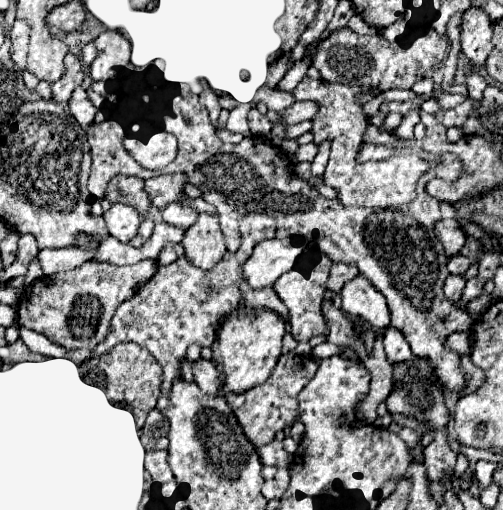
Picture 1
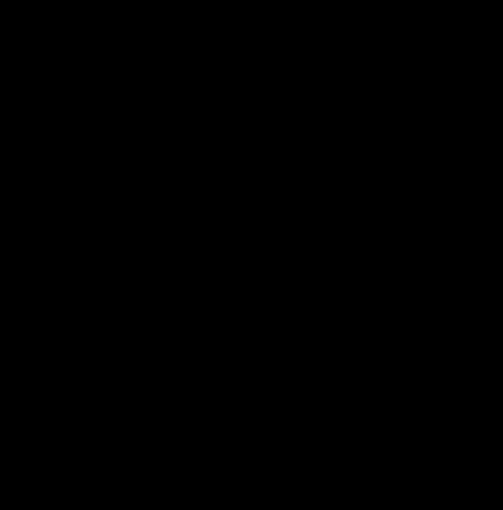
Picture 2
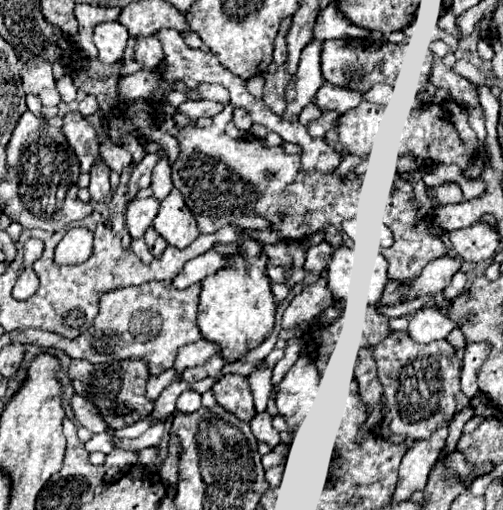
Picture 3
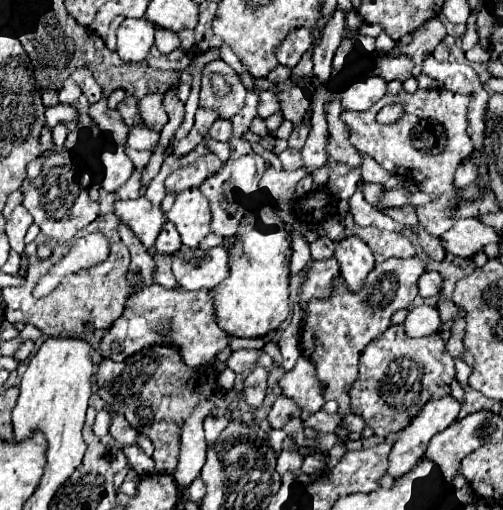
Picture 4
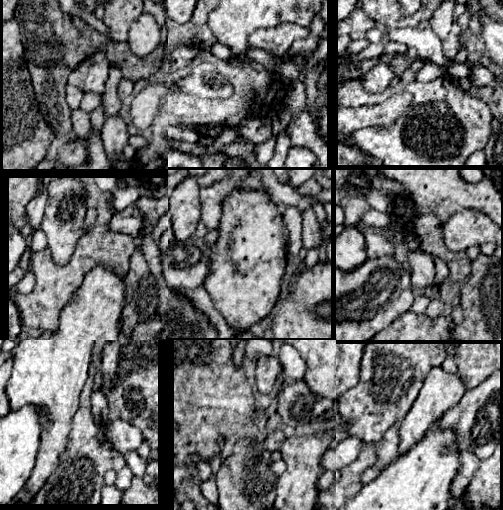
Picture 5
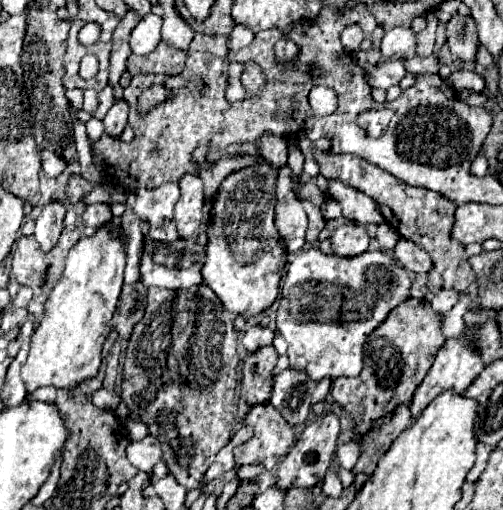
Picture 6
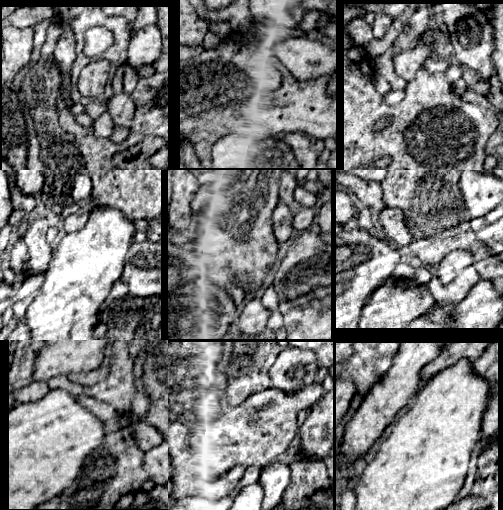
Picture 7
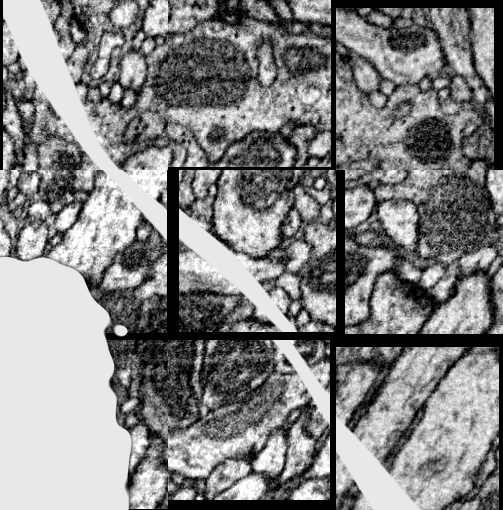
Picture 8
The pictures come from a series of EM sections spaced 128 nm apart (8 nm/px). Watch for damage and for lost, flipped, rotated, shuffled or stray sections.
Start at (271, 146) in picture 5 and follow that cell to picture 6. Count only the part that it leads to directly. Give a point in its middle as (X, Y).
(212, 177)

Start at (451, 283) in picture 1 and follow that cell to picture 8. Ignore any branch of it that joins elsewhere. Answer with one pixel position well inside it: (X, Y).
(400, 219)

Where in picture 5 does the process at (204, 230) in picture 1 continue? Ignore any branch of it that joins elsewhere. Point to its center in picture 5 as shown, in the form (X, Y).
(184, 204)

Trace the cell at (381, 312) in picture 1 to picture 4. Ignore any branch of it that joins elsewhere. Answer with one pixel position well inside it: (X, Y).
(356, 260)

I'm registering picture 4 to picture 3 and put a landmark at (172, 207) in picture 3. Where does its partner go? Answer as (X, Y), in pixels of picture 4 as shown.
(192, 210)

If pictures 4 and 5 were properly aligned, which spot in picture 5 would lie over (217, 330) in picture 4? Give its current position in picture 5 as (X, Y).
(212, 328)

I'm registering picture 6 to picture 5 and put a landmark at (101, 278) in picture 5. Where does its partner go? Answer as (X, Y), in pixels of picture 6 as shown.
(92, 270)

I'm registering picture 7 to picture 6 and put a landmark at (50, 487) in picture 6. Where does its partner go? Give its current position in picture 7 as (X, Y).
(58, 492)

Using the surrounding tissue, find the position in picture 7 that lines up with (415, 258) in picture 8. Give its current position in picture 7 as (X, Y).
(399, 251)

